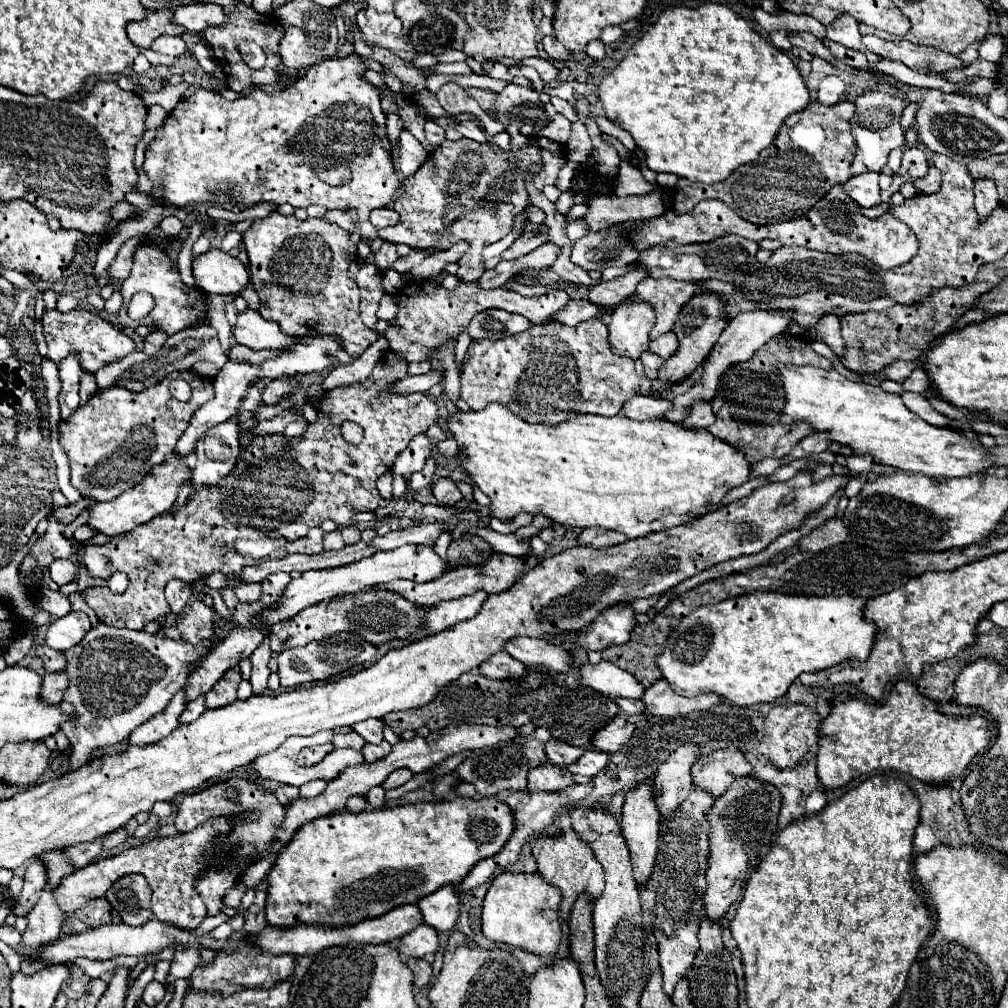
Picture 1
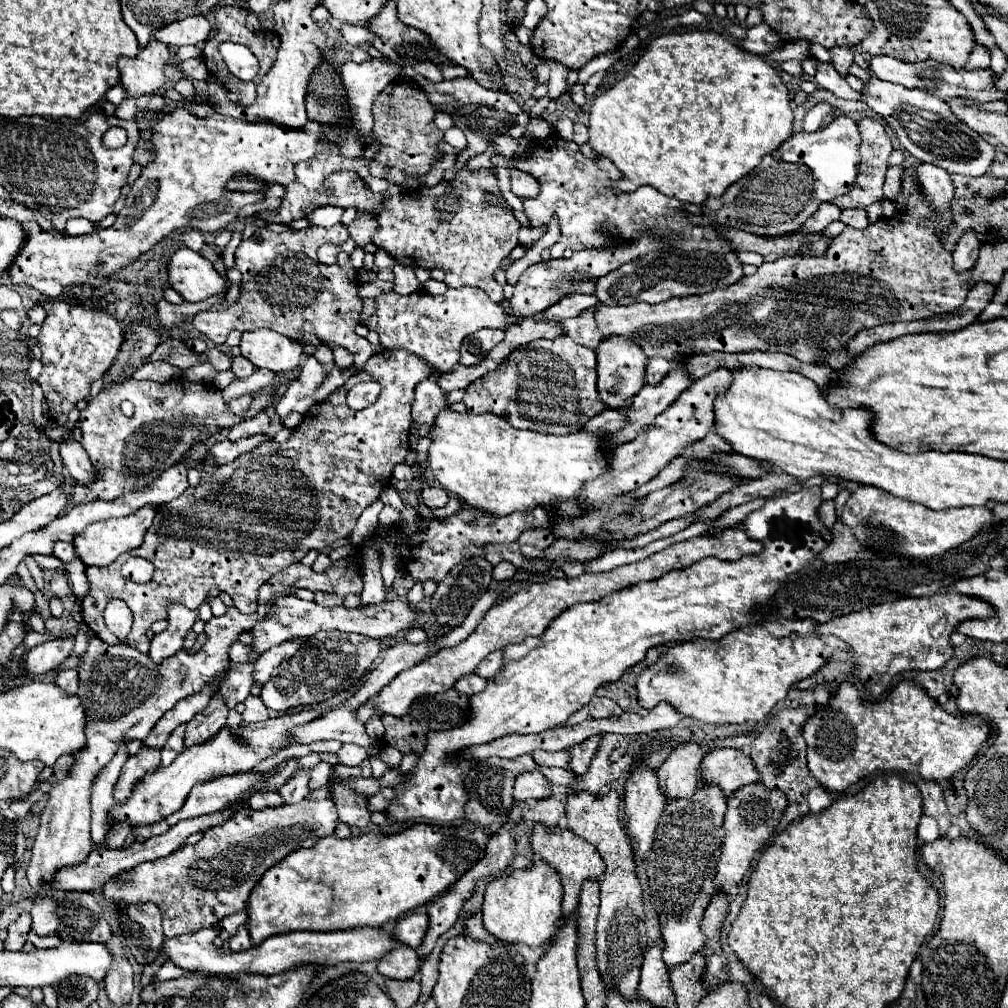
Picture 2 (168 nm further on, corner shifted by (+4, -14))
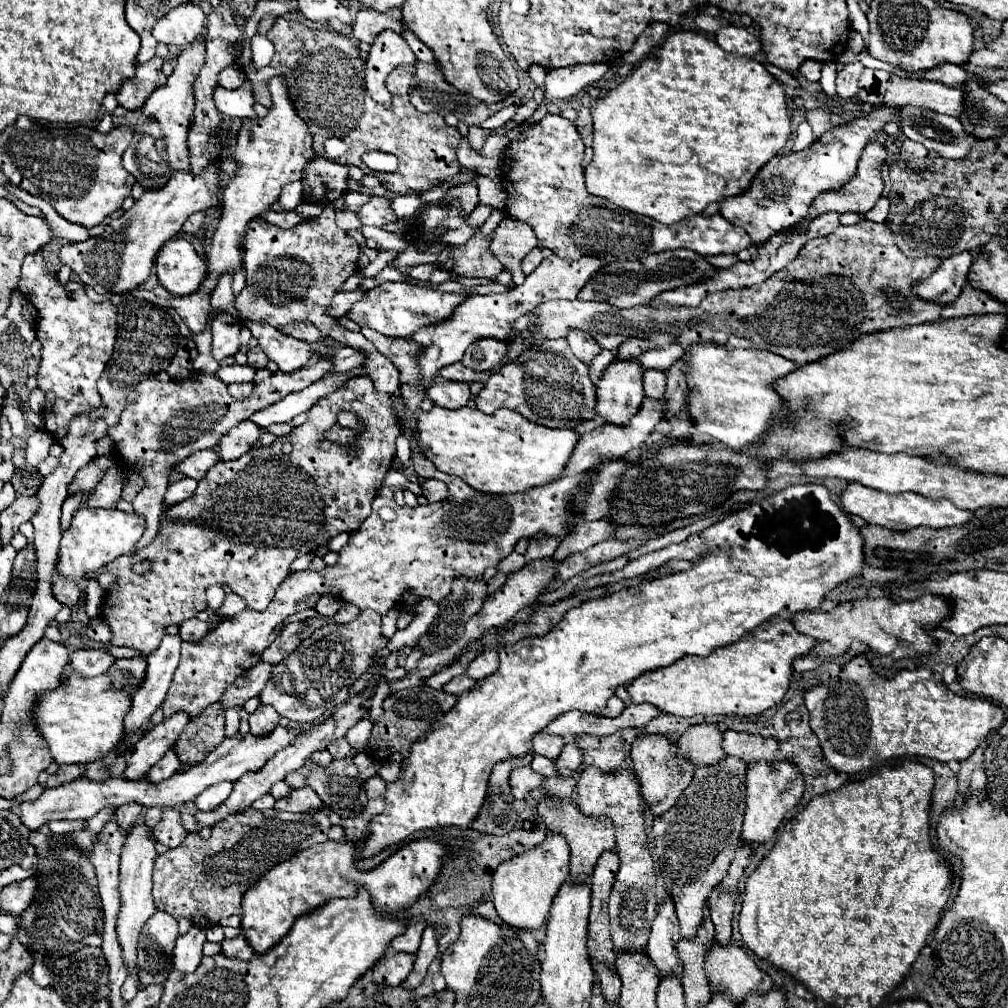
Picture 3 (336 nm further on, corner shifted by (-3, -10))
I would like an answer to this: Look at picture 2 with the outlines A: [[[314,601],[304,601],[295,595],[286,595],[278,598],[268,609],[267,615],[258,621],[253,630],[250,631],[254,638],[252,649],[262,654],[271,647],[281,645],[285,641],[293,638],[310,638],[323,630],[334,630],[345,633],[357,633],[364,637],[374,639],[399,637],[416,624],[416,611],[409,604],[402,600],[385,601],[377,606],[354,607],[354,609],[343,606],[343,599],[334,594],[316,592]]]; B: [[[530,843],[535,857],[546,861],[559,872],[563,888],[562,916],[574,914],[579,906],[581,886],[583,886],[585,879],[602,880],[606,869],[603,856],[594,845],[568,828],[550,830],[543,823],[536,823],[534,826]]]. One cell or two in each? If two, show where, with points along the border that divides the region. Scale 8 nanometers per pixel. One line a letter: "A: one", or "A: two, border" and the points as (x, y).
A: two, border (313, 601), (325, 606), (342, 606)
B: one

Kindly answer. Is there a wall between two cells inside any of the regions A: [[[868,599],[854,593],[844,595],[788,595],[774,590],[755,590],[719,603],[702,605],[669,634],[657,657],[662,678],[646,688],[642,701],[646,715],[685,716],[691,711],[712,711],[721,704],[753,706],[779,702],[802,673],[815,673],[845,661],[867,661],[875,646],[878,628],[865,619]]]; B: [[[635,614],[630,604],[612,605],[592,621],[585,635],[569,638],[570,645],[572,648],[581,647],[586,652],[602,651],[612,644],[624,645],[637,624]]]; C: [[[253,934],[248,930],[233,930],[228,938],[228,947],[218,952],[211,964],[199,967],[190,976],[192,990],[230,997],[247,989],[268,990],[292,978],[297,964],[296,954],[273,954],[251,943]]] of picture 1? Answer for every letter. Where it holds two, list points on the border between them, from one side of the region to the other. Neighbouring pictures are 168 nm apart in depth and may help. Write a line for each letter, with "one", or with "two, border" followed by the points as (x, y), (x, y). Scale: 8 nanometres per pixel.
A: two, border (662, 678), (683, 696), (689, 697), (699, 693), (717, 693), (727, 702)
B: one
C: one

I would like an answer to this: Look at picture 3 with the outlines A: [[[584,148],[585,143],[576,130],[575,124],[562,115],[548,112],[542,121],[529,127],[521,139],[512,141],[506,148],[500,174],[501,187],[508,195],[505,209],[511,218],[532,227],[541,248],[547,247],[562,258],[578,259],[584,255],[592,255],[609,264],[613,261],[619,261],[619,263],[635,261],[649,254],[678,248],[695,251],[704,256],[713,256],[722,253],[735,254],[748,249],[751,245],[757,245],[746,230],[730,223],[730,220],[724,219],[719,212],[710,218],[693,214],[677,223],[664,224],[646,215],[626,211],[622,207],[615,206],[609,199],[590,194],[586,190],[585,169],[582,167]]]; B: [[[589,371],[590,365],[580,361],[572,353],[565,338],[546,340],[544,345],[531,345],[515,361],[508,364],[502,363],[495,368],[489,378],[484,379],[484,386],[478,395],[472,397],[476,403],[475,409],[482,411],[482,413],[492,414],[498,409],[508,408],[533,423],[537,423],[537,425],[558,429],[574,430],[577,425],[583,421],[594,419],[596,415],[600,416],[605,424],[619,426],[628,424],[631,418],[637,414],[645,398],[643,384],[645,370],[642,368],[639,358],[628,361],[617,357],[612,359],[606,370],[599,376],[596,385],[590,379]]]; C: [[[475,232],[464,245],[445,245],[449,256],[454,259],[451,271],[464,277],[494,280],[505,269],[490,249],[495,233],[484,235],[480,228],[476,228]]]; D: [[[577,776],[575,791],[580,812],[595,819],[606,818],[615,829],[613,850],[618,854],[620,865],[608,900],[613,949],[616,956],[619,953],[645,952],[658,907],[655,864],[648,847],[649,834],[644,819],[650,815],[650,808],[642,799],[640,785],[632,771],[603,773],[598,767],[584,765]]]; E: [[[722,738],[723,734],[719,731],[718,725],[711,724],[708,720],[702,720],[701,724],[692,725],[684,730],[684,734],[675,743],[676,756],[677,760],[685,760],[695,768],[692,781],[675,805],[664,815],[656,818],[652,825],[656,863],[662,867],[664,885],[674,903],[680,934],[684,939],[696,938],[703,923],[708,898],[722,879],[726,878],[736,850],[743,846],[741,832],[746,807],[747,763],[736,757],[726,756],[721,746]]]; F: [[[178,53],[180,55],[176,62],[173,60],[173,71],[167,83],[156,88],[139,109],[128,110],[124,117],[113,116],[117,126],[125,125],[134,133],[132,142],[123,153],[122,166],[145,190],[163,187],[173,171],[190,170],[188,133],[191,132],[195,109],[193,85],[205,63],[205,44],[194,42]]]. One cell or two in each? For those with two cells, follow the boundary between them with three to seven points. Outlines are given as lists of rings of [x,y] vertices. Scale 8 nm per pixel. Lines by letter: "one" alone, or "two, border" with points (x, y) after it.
A: one
B: two, border (596, 385), (594, 387), (594, 396), (596, 398), (595, 412), (597, 414)
C: one
D: one
E: two, border (726, 757), (721, 758), (714, 764), (697, 766), (695, 768)
F: one

